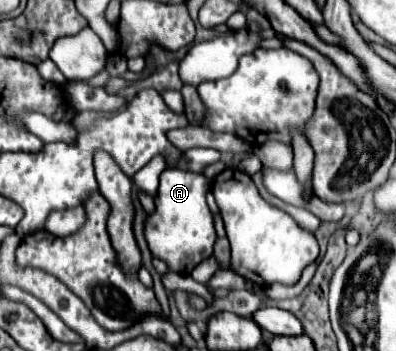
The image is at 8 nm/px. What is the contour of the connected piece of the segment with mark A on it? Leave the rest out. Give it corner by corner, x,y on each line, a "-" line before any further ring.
165,169
159,177
159,191
155,197
155,213
145,221
145,239
153,257
163,259
175,273
191,273
205,257
213,255
217,241
213,215
207,207
207,193
213,181
183,169

